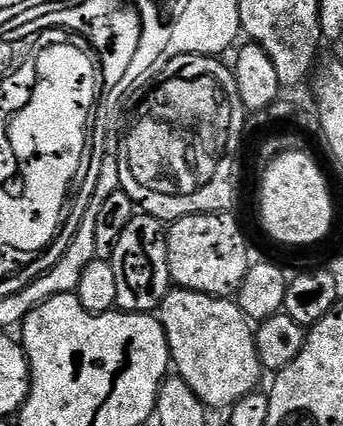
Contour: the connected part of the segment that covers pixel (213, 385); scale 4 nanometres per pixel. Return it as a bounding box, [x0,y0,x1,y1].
[160,289,264,409]

